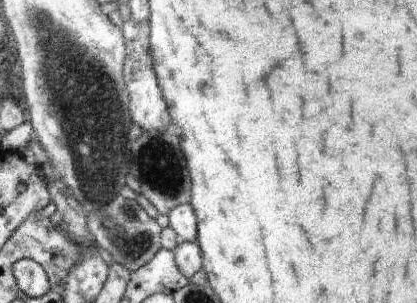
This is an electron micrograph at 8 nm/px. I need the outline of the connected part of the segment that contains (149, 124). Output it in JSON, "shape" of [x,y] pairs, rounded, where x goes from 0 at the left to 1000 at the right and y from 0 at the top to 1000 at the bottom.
{"shape":[[[319,56],[293,83],[309,168],[309,185],[302,191],[300,241],[305,297],[314,297],[314,389],[321,389],[324,409],[333,409],[343,432],[381,429],[381,436],[391,436],[405,422],[410,396],[405,396],[400,343],[391,330],[391,304],[381,290],[376,248],[369,234],[367,172],[360,165],[360,86],[350,73],[324,73]]]}

